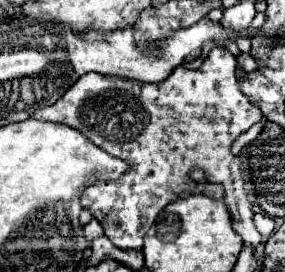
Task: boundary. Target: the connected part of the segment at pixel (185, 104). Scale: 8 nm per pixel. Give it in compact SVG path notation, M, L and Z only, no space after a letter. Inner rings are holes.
M215 46L209 50L207 58L197 70L179 66L177 70L169 74L167 80L159 84L143 84L135 80L123 80L123 78L91 72L91 74L83 74L53 106L43 106L35 110L33 116L37 120L73 126L75 130L87 134L91 142L95 142L109 154L129 162L131 166L129 174L123 174L123 178L115 182L91 184L81 196L83 208L91 210L93 218L101 222L105 236L121 250L141 250L143 248L143 236L147 234L151 222L157 218L163 206L175 200L175 196L179 196L181 192L195 188L195 180L191 178L191 170L195 168L201 168L205 172L207 182L223 184L225 200L229 204L229 210L235 222L233 226L243 236L243 242L251 246L257 246L261 242L261 234L257 232L255 222L253 222L253 204L249 200L249 194L245 192L241 158L237 154L231 154L231 146L235 138L239 138L255 122L259 122L263 114L257 108L257 104L253 104L241 92L241 84L235 78L235 66L237 66L235 56L227 48Z

